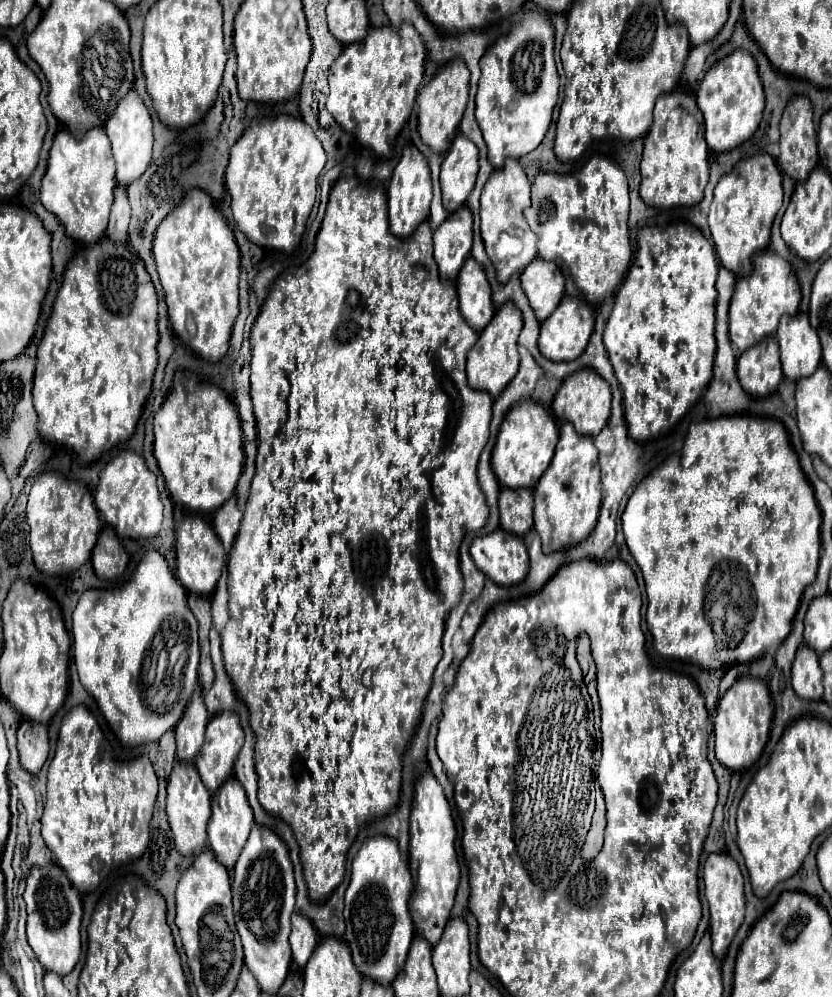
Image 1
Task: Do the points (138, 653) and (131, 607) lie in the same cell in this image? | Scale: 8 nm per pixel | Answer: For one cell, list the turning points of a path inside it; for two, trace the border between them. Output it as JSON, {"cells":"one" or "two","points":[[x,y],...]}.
{"cells":"one","points":[[123,610]]}

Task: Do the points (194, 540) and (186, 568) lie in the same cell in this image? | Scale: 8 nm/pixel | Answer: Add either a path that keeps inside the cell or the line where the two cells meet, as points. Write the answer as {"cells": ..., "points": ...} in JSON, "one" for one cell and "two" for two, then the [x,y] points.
{"cells":"one","points":[[181,552]]}

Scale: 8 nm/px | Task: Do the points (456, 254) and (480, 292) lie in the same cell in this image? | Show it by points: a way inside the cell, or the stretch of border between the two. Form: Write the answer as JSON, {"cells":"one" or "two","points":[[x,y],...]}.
{"cells":"two","points":[[456,282],[460,270],[462,269],[462,266],[465,264],[465,261],[470,256]]}

